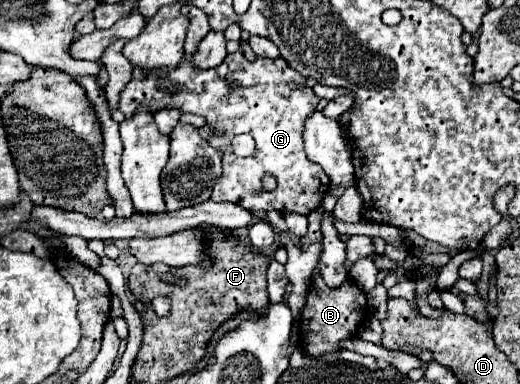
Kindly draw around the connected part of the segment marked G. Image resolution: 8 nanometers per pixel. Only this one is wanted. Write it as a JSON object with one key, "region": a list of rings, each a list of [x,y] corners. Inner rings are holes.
{"region":[[[242,52],[228,54],[220,66],[210,70],[198,70],[189,58],[171,71],[162,68],[143,74],[138,66],[134,66],[130,81],[120,92],[118,110],[122,110],[126,118],[132,116],[140,104],[146,104],[152,112],[172,106],[180,112],[202,114],[216,130],[214,138],[208,142],[224,152],[224,174],[216,182],[212,200],[228,200],[246,210],[278,210],[308,216],[322,204],[322,198],[330,188],[328,176],[318,164],[312,164],[306,158],[302,144],[304,120],[314,112],[320,98],[310,88],[290,88],[290,82],[300,84],[304,78],[294,68],[288,68],[282,58],[258,58],[256,62],[248,62]],[[244,132],[254,136],[256,150],[248,158],[238,158],[230,150],[228,140]],[[264,174],[272,174],[278,182],[272,192],[262,188]]]}

